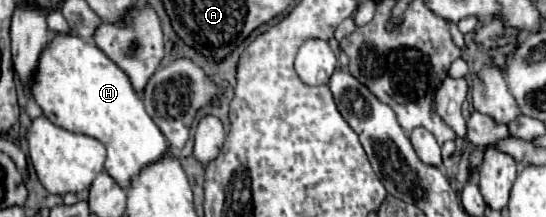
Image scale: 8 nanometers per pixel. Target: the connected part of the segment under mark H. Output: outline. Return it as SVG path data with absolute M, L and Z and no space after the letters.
M55 34L47 50L41 54L31 96L41 106L43 114L75 134L91 136L105 144L107 160L105 172L127 190L139 172L159 162L169 144L155 122L143 108L129 76L115 66L91 40L81 40L75 34Z

